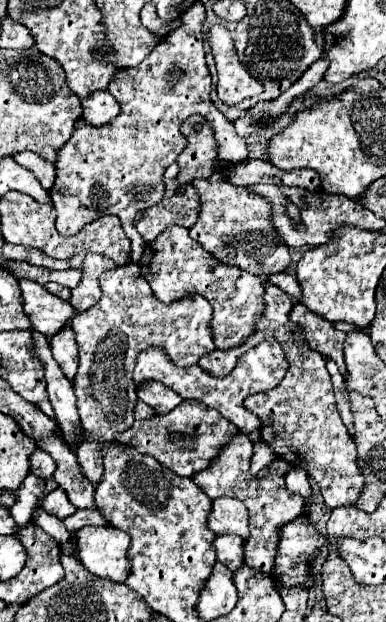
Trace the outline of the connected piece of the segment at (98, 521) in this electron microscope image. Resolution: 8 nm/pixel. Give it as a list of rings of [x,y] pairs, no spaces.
[[[82,509],[82,511],[76,511],[74,515],[66,517],[64,525],[70,533],[76,533],[78,529],[82,529],[86,525],[108,525],[108,523],[104,521],[104,517],[98,509]]]

